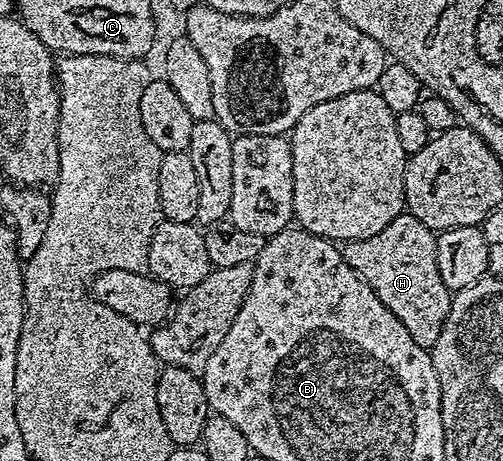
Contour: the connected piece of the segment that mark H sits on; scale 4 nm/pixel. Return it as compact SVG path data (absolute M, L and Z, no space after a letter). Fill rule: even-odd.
M401 214L390 226L378 230L378 234L349 240L342 248L345 262L378 294L382 306L410 330L410 338L414 338L418 346L429 350L438 342L438 334L442 334L453 298L446 282L442 282L442 274L438 274L436 237L437 233L428 228L426 222L418 222L411 214Z

